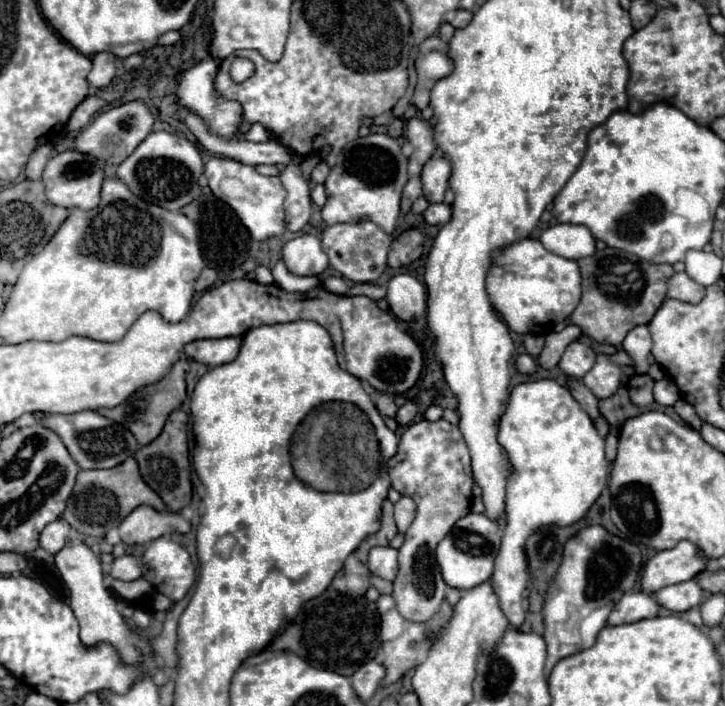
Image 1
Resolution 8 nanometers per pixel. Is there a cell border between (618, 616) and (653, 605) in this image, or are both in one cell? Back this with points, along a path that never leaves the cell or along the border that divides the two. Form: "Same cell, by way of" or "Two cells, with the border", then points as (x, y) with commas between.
Same cell, by way of (625, 604)

